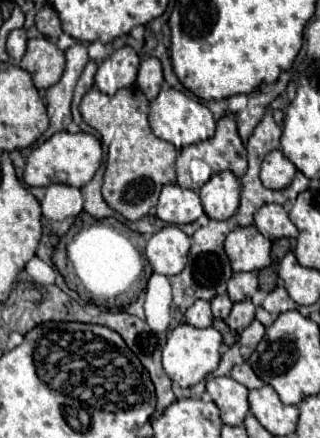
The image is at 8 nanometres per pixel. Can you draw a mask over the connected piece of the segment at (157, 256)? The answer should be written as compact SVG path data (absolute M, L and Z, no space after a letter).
M166 225L146 245L146 257L156 273L162 275L178 275L188 257L190 237L176 225Z

